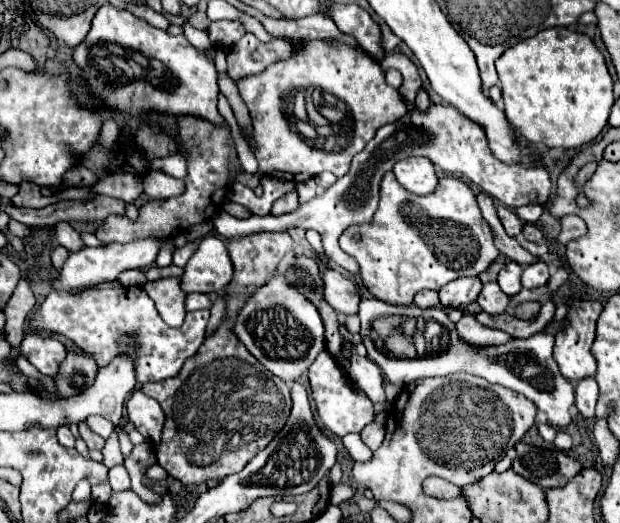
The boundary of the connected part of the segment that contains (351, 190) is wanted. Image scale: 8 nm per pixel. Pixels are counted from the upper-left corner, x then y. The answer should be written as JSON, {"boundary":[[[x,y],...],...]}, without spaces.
{"boundary":[[[431,104],[431,108],[427,112],[419,112],[415,108],[409,112],[409,116],[405,116],[405,120],[379,128],[375,138],[353,158],[351,170],[343,178],[339,178],[331,188],[327,188],[321,196],[315,196],[311,202],[299,206],[299,196],[295,190],[291,190],[273,204],[273,208],[271,208],[273,216],[271,214],[269,216],[252,216],[248,208],[229,201],[224,204],[224,210],[217,212],[217,216],[213,218],[215,230],[226,239],[231,239],[237,238],[237,236],[247,236],[253,232],[263,232],[263,230],[279,232],[279,230],[289,230],[295,226],[301,226],[305,230],[313,228],[321,234],[321,244],[323,244],[325,254],[335,264],[339,264],[341,268],[351,272],[353,276],[361,276],[357,260],[339,248],[339,236],[351,224],[367,224],[373,220],[373,214],[379,206],[379,184],[381,184],[385,172],[389,172],[397,160],[407,158],[407,156],[429,158],[443,172],[471,180],[485,194],[497,198],[499,202],[503,202],[509,208],[517,208],[517,206],[525,206],[525,204],[545,204],[551,194],[551,180],[547,180],[549,174],[541,162],[537,162],[531,168],[525,168],[521,164],[505,164],[505,162],[497,160],[493,156],[493,152],[489,150],[487,136],[485,136],[485,130],[481,128],[481,124],[469,120],[465,114],[457,112],[449,104]]]}

